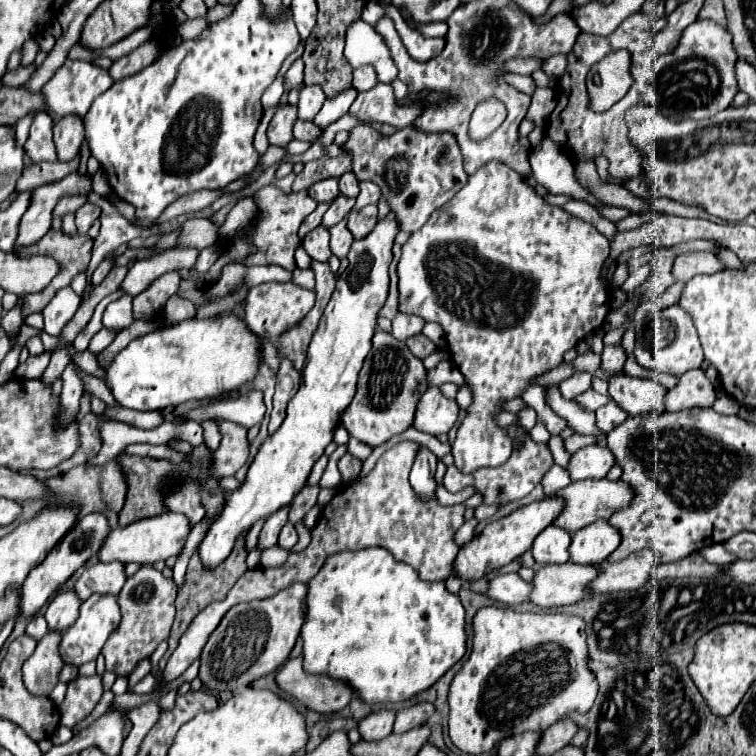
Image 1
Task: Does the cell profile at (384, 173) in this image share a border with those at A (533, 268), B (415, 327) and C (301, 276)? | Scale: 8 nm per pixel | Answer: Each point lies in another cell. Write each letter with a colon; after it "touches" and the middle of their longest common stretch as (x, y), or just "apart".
A: touches (441, 206)
B: apart
C: apart

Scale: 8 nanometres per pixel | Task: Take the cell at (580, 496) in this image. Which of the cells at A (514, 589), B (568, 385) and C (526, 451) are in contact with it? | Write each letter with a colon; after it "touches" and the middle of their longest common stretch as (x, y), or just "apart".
A: apart
B: apart
C: apart

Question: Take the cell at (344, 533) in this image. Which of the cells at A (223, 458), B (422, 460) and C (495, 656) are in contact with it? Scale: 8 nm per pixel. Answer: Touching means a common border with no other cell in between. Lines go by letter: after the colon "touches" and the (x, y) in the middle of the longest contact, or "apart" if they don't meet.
A: apart
B: touches (409, 479)
C: apart

